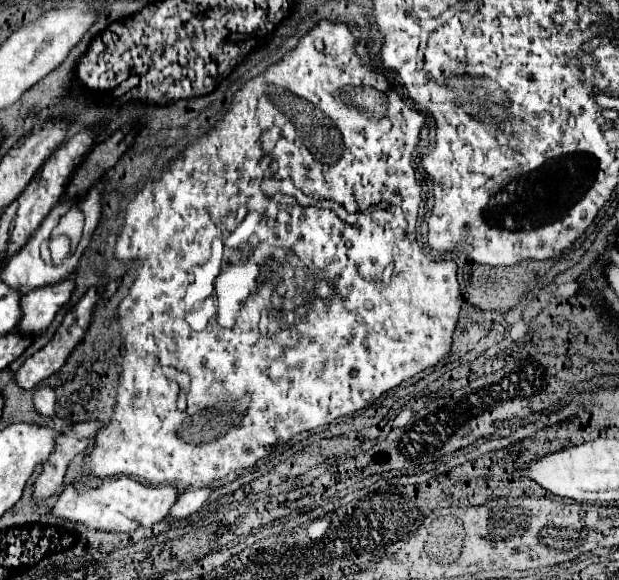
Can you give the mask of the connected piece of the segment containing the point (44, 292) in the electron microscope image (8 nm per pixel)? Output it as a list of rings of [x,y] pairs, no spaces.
[[[75,275],[63,279],[61,283],[37,287],[21,299],[23,317],[19,321],[21,333],[41,333],[49,327],[55,313],[69,303],[75,289]]]

